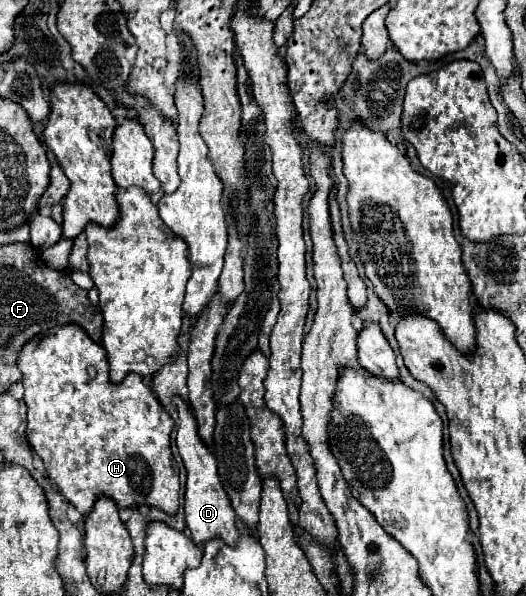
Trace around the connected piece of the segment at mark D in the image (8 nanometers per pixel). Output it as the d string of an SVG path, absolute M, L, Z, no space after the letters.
M178 396L174 398L174 402L178 408L178 416L180 416L176 444L178 444L180 456L184 460L184 466L186 466L186 474L188 474L186 492L184 492L184 510L186 510L186 526L190 530L190 538L198 546L202 546L204 542L208 542L212 538L224 538L224 542L228 542L228 546L232 546L232 542L236 542L236 538L238 538L236 514L222 488L222 482L220 482L220 476L216 470L216 458L212 456L208 446L204 446L204 442L200 442L200 436L196 430L196 420L194 420L190 408Z

